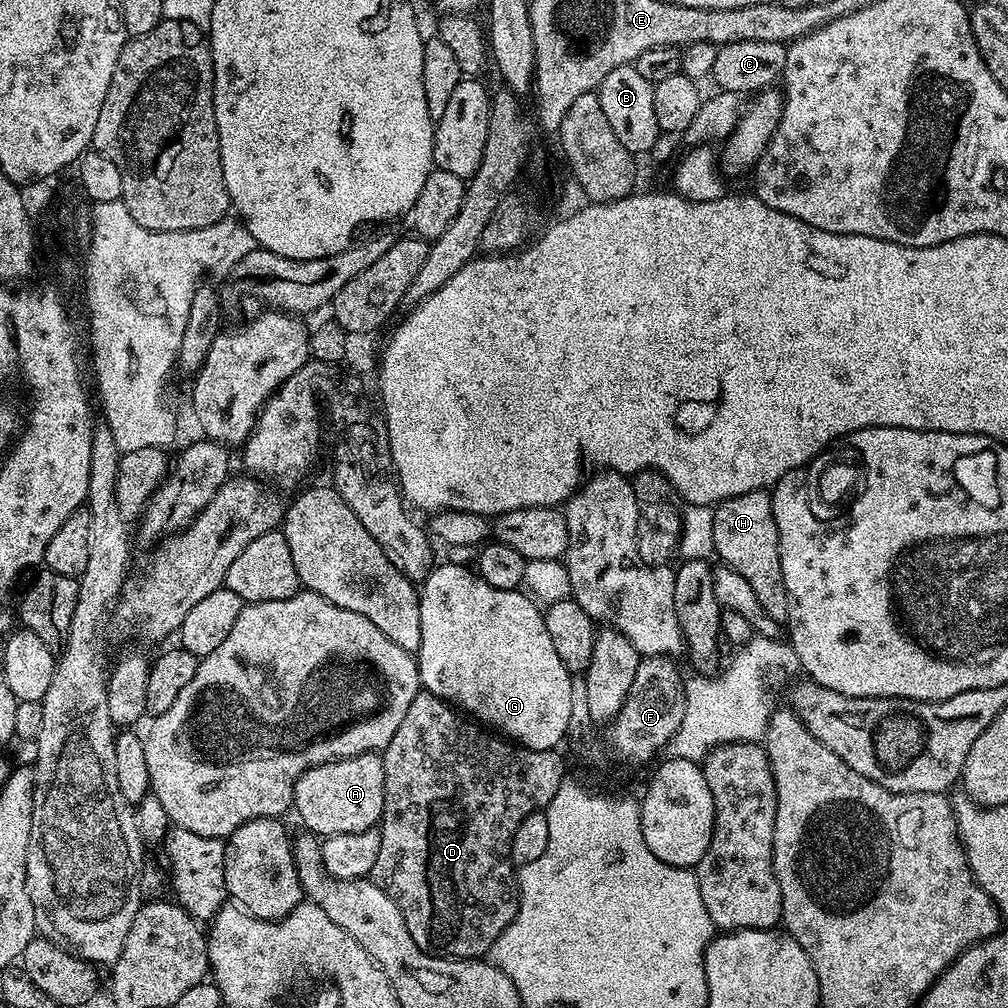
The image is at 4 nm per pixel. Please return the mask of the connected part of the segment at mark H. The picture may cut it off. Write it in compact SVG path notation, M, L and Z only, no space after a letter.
M767 491L747 492L715 505L714 508L715 555L721 556L723 563L733 568L754 589L762 610L774 622L784 626L788 623L788 595L786 582L782 578L780 565L780 539L778 526L774 522L772 498Z

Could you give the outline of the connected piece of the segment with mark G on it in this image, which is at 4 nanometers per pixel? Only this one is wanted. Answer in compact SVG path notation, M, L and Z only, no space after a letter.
M447 562L437 563L433 567L432 573L419 585L418 591L420 594L422 642L420 643L420 651L415 653L414 659L416 665L420 668L420 683L423 691L434 693L439 700L463 710L473 721L495 730L501 737L519 744L521 748L533 748L534 750L555 749L557 747L556 743L569 735L570 694L574 691L574 684L572 684L574 676L573 673L568 671L568 667L564 665L562 658L558 658L558 654L554 650L554 642L550 642L550 633L546 630L541 605L531 595L525 594L523 591L498 590L494 586L490 586L471 567Z

